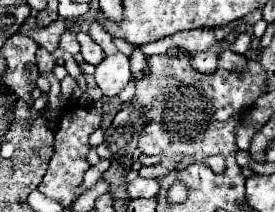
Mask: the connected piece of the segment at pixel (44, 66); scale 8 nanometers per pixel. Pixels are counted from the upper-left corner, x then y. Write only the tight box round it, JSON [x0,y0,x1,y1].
[37,49,55,73]

